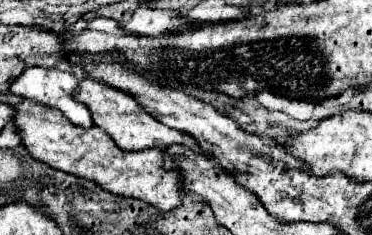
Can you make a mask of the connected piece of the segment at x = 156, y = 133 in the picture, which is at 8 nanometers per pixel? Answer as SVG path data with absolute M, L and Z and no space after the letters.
M84 79L78 87L78 101L86 103L86 107L90 107L92 119L98 127L102 127L122 151L144 151L144 149L168 149L172 145L184 145L190 151L204 155L204 157L212 157L210 151L202 151L202 147L196 143L196 139L184 131L178 129L170 129L164 123L160 123L156 117L152 117L132 95L126 95L126 91L114 89L110 85L104 85L96 79Z

